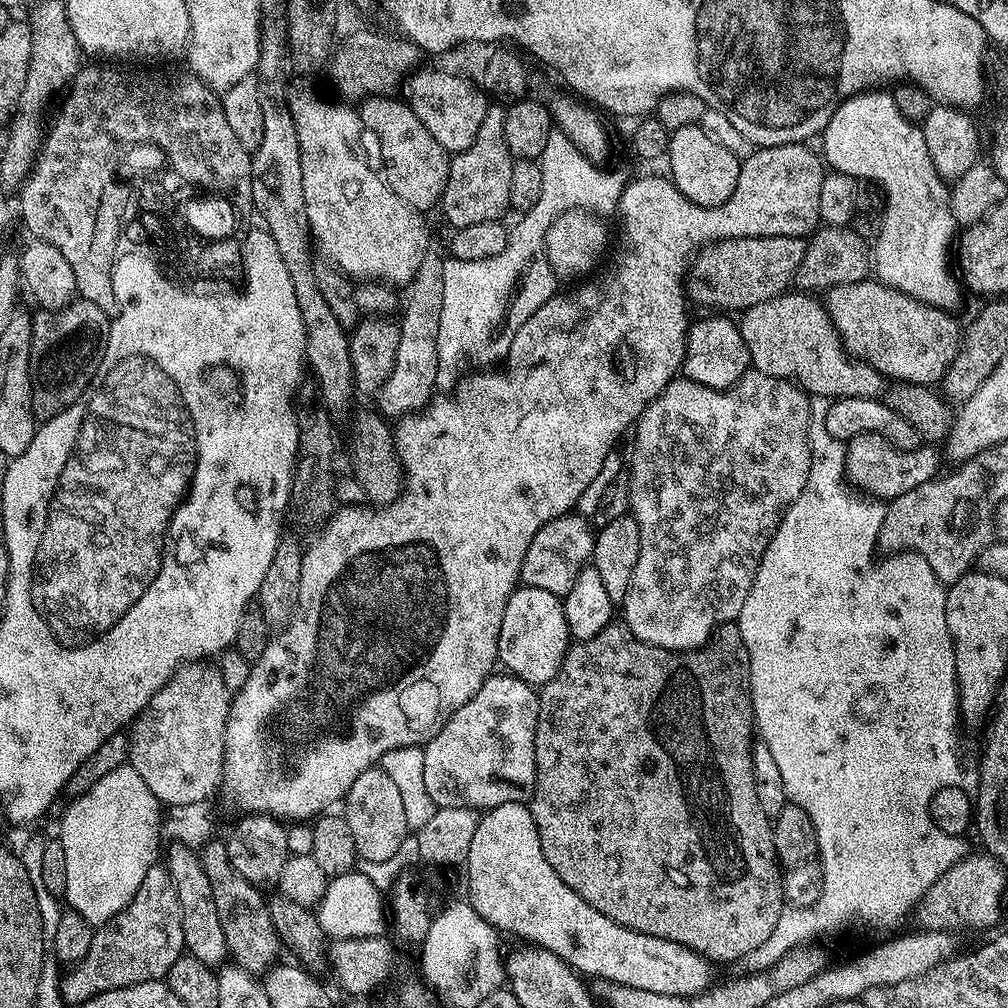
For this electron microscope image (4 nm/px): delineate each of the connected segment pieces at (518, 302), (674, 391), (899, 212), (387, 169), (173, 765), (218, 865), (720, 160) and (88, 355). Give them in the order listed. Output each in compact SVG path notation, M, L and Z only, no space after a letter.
M553 130L550 138L546 138L546 150L542 150L539 158L539 166L542 170L542 198L534 202L534 206L528 212L519 217L520 224L511 225L508 233L506 248L500 254L493 257L478 258L474 262L465 260L445 259L442 270L442 318L438 326L438 362L440 371L445 377L452 376L459 370L460 364L467 360L473 360L476 366L496 366L505 359L514 342L514 338L520 332L520 327L542 306L547 300L557 295L558 277L553 274L552 267L548 265L548 255L544 253L544 239L550 230L550 226L557 217L563 215L575 200L593 200L601 204L606 211L617 211L620 196L624 193L625 177L620 177L616 172L599 172L597 165L583 156L558 130Z
M755 370L745 372L744 376L733 384L730 388L711 388L710 386L702 386L698 382L687 378L677 378L672 380L666 390L662 390L662 394L658 394L658 398L654 398L654 402L650 402L650 406L646 406L646 410L636 421L634 425L634 433L636 432L636 441L632 444L632 465L627 465L626 476L628 472L628 504L630 507L630 515L638 522L638 538L640 539L640 549L638 550L638 566L634 566L634 574L630 578L630 590L626 590L626 598L622 605L623 623L627 624L628 629L637 636L642 642L653 644L659 648L666 650L674 650L675 652L690 652L697 648L701 648L707 644L712 638L712 633L724 624L731 624L739 621L740 611L742 610L742 602L746 602L746 594L750 594L750 586L754 582L754 574L758 570L758 566L762 562L762 554L766 550L766 546L770 542L770 538L775 534L780 520L784 517L784 511L792 505L798 498L798 494L802 494L802 490L806 486L806 478L810 478L810 462L812 461L812 451L810 450L810 442L808 441L808 427L810 426L810 418L812 417L812 405L810 397L799 384L788 378L777 378L775 376L767 376Z
M869 90L842 100L823 134L826 138L823 159L829 169L850 174L861 181L877 180L884 187L884 225L874 241L874 272L880 283L906 293L921 304L943 310L954 309L960 300L962 284L959 279L956 281L952 277L948 269L948 251L951 248L953 251L952 235L958 232L958 225L952 217L949 185L940 177L938 170L934 170L934 162L930 162L930 150L926 150L923 127L910 123L902 110L894 106L894 98L887 91Z
M391 95L369 96L359 105L360 122L367 131L369 128L376 135L376 144L380 147L380 160L384 163L384 168L382 167L384 183L390 186L390 190L394 190L394 194L398 194L398 198L402 198L402 202L424 214L427 213L427 208L432 208L435 204L437 207L441 203L446 190L450 153L438 142L438 138L434 138L434 134L430 134L430 130L426 130L426 126L422 126L422 118L414 114L408 103L403 99L392 99L396 98Z
M188 662L176 669L174 675L165 682L162 690L158 690L158 694L154 694L154 698L150 698L150 702L144 709L136 715L136 719L130 725L130 735L128 736L128 763L134 770L138 770L138 774L142 774L142 782L146 782L146 786L150 786L150 794L154 794L154 798L158 798L161 805L164 806L186 806L187 804L204 804L207 796L212 790L221 783L222 771L224 769L224 727L226 726L226 718L228 717L228 705L230 703L230 693L226 682L222 682L222 674L219 667L212 668L208 662Z
M209 839L208 843L199 849L199 854L202 870L206 870L206 878L210 878L210 890L214 894L214 906L218 906L218 922L222 922L222 934L226 934L229 957L234 961L235 967L243 968L246 972L267 973L276 967L281 959L280 952L282 953L280 935L276 933L276 927L268 909L269 901L264 900L265 893L261 889L255 888L250 882L246 882L246 878L242 878L242 874L238 874L238 870L234 870L228 857L227 843L223 839L216 839Z
M697 125L682 126L682 130L671 133L668 137L666 165L668 164L667 171L672 185L686 198L690 198L690 202L703 208L722 206L722 202L726 202L734 194L741 163L737 156L730 154L730 150L706 138L704 131Z
M75 299L57 312L37 311L32 316L30 374L32 375L32 412L43 422L62 414L88 389L106 354L109 313L98 310L94 302Z

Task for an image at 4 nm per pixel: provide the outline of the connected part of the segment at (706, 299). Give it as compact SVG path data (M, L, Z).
M734 236L731 240L705 244L695 253L686 272L687 299L691 303L693 300L696 304L705 304L708 310L723 310L728 314L758 306L758 302L766 302L789 291L796 278L798 262L802 262L804 246L805 241L798 236Z

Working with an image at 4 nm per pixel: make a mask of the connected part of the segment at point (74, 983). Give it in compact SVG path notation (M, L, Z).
M167 867L151 868L146 870L146 878L142 878L142 886L138 886L138 894L134 894L132 901L118 914L114 914L114 918L110 918L93 931L90 950L86 950L84 957L76 961L61 975L60 996L65 1005L79 1006L82 1002L86 1002L106 990L118 990L126 986L134 986L138 982L164 980L170 966L174 966L174 962L184 951L182 906L178 902L176 882Z

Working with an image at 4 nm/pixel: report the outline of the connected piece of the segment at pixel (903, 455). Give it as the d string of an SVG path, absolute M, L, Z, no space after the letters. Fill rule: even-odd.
M854 434L854 438L846 442L843 475L853 489L861 488L856 490L865 497L887 502L906 494L906 490L914 490L914 486L922 486L922 482L937 479L940 456L932 448L935 447L921 446L914 450L902 450L882 438L882 434Z

